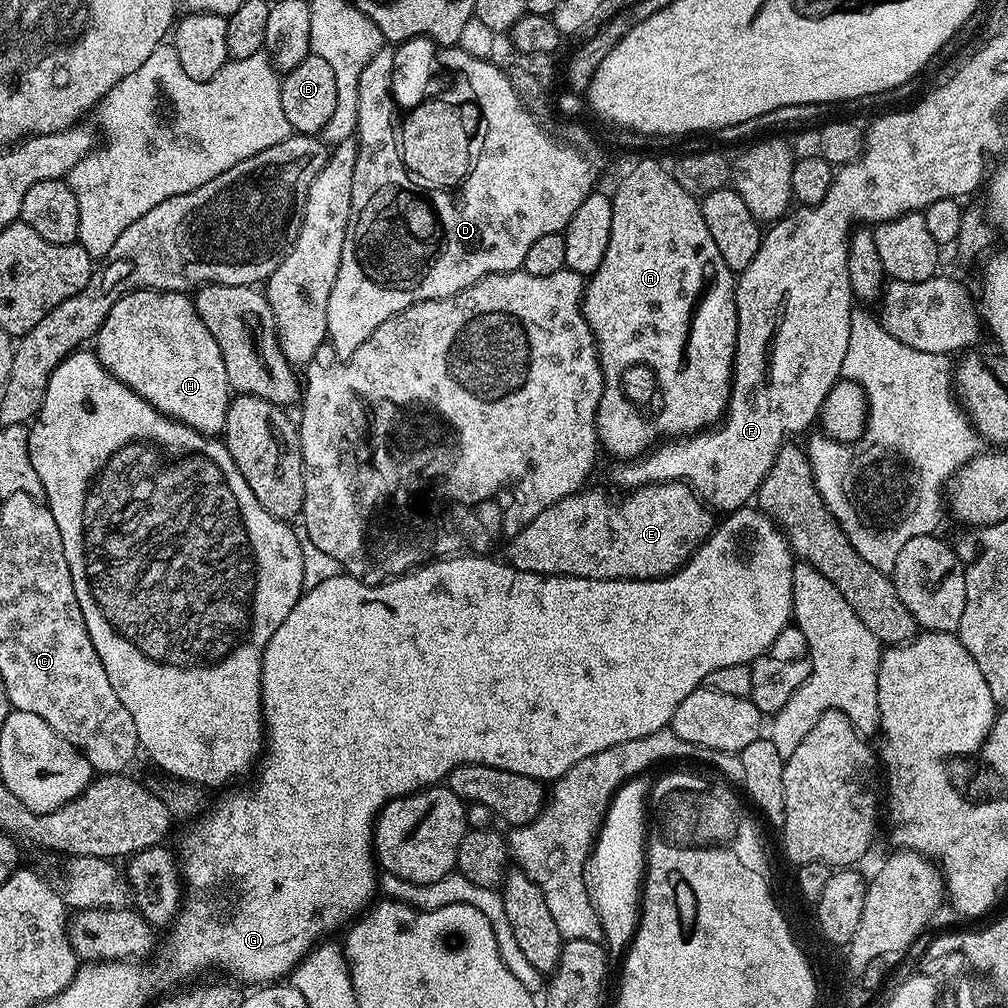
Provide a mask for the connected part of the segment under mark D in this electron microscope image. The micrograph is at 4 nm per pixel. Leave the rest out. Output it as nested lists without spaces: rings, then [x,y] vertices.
[[[391,47],[380,48],[378,54],[374,54],[374,58],[370,58],[370,62],[362,70],[358,82],[358,122],[356,123],[355,137],[360,141],[360,145],[358,146],[358,162],[354,162],[350,222],[346,230],[346,242],[342,246],[342,262],[338,266],[338,278],[334,280],[334,290],[330,292],[330,306],[326,312],[328,319],[327,343],[331,344],[336,355],[341,358],[354,354],[354,350],[358,350],[358,346],[362,346],[362,342],[366,342],[366,338],[370,338],[370,334],[374,334],[374,330],[378,330],[378,326],[382,326],[382,322],[386,322],[386,318],[390,318],[418,302],[453,296],[470,286],[474,286],[474,282],[487,276],[523,269],[524,259],[530,246],[534,246],[534,242],[538,242],[538,238],[542,238],[546,234],[563,232],[564,227],[570,222],[570,218],[574,218],[574,210],[578,210],[578,206],[582,206],[582,202],[586,202],[586,198],[594,190],[594,187],[589,183],[587,164],[584,164],[584,160],[581,160],[574,152],[568,151],[567,147],[559,147],[548,132],[546,134],[540,129],[541,121],[533,116],[526,105],[520,101],[514,86],[508,81],[505,69],[499,63],[491,60],[479,60],[462,50],[457,51],[456,56],[457,69],[455,71],[459,75],[470,78],[476,76],[476,72],[480,72],[481,66],[484,68],[484,88],[476,88],[476,96],[480,96],[480,104],[484,104],[484,112],[488,112],[488,176],[472,176],[472,180],[468,180],[468,188],[464,188],[464,192],[460,192],[460,196],[436,196],[436,192],[420,192],[420,188],[416,188],[416,184],[408,184],[408,176],[404,176],[404,172],[400,172],[400,160],[396,160],[396,150],[388,148],[388,140],[384,140],[384,136],[392,136],[392,132],[388,132],[388,100],[384,100],[384,88],[388,88],[388,71],[392,68],[392,55],[393,49]]]

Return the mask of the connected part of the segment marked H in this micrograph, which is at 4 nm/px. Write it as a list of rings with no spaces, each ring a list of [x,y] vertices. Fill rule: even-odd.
[[[127,292],[106,314],[106,322],[94,337],[94,351],[110,375],[148,400],[162,415],[181,420],[203,436],[219,437],[223,433],[230,403],[226,362],[222,362],[214,334],[198,318],[191,295]]]

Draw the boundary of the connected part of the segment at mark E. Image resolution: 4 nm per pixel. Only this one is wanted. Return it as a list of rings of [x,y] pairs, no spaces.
[[[678,480],[642,484],[625,491],[628,492],[625,496],[588,491],[581,490],[574,496],[554,502],[554,506],[542,510],[542,514],[518,530],[518,534],[507,537],[507,564],[543,576],[577,576],[591,580],[659,580],[684,567],[684,563],[714,531],[713,509],[697,496],[691,484]]]

